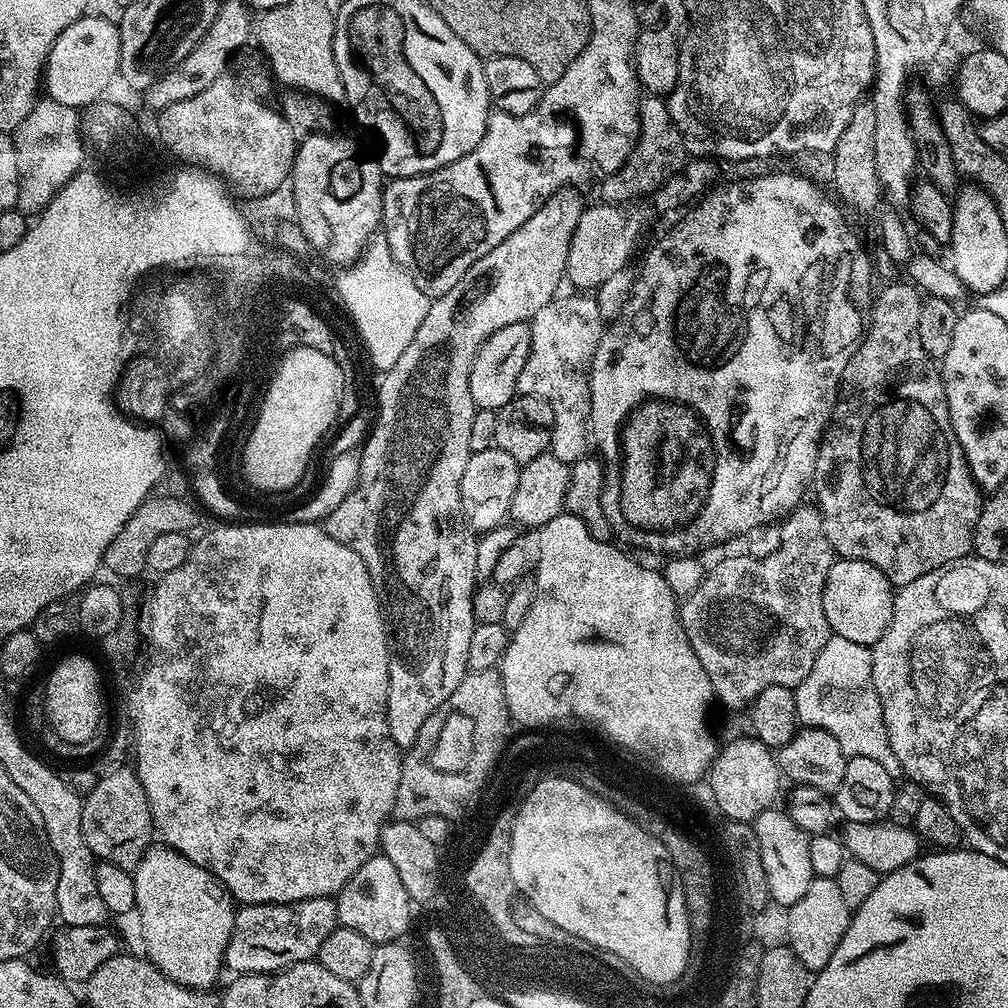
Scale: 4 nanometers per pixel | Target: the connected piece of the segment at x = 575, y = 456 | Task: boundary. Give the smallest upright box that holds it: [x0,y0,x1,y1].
[517,294,606,466]

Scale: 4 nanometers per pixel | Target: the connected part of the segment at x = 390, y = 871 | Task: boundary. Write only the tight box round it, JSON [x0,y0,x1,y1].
[334,854,414,946]

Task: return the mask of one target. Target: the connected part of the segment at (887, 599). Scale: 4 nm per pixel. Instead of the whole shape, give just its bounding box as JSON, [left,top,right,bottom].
[822,560,894,644]

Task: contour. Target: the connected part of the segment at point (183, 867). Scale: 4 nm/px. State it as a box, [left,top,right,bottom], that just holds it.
[132,842,237,990]

